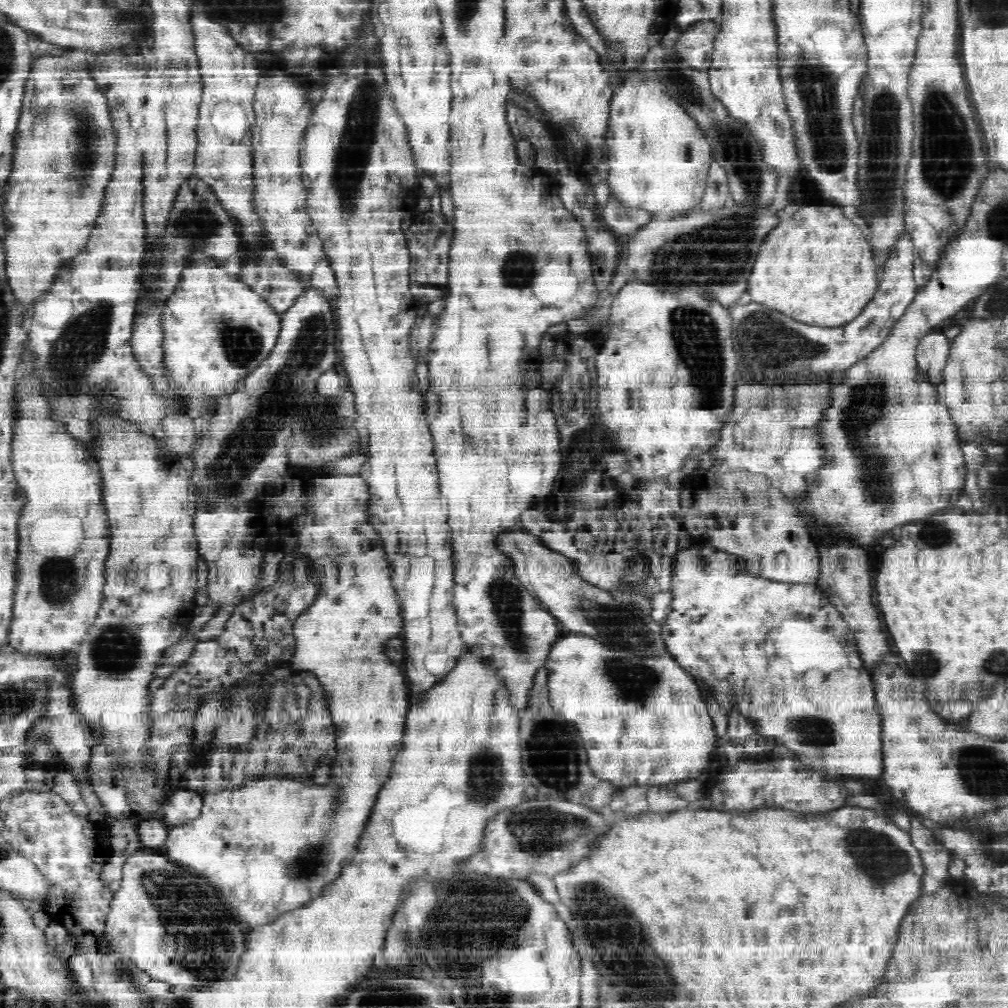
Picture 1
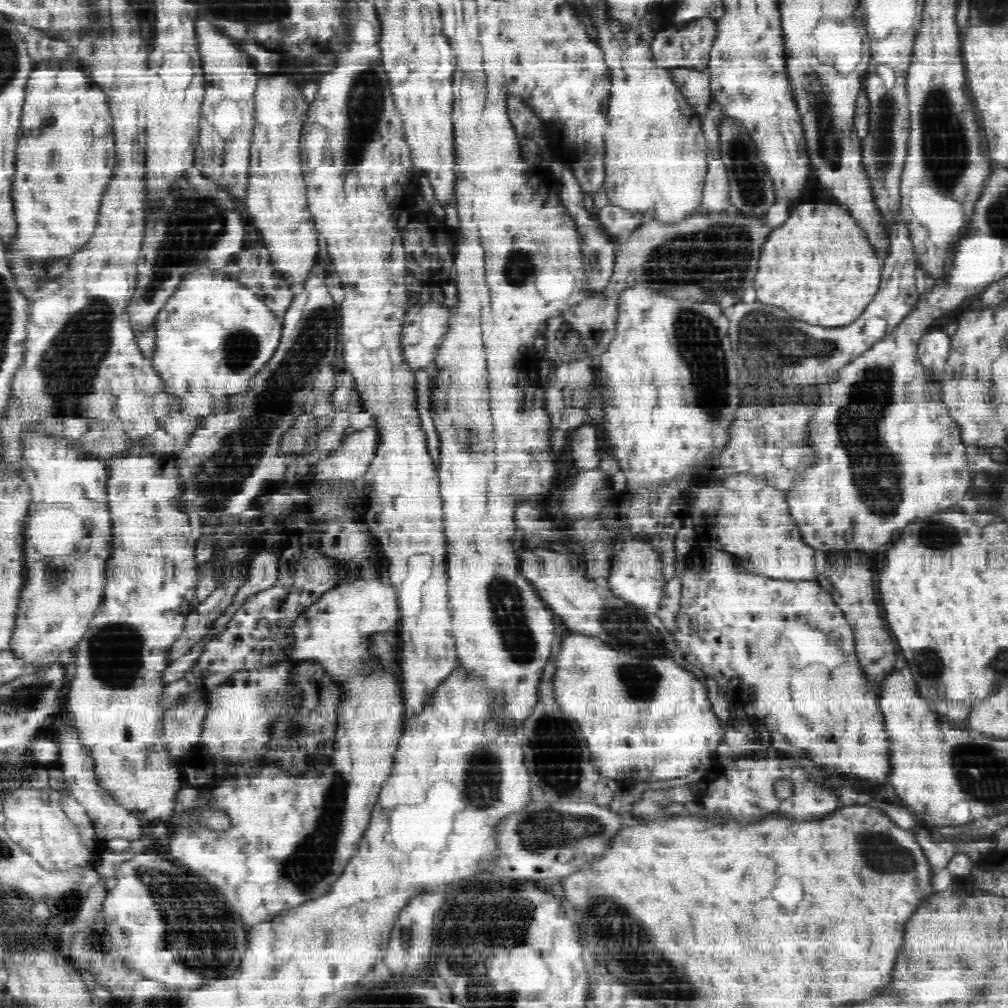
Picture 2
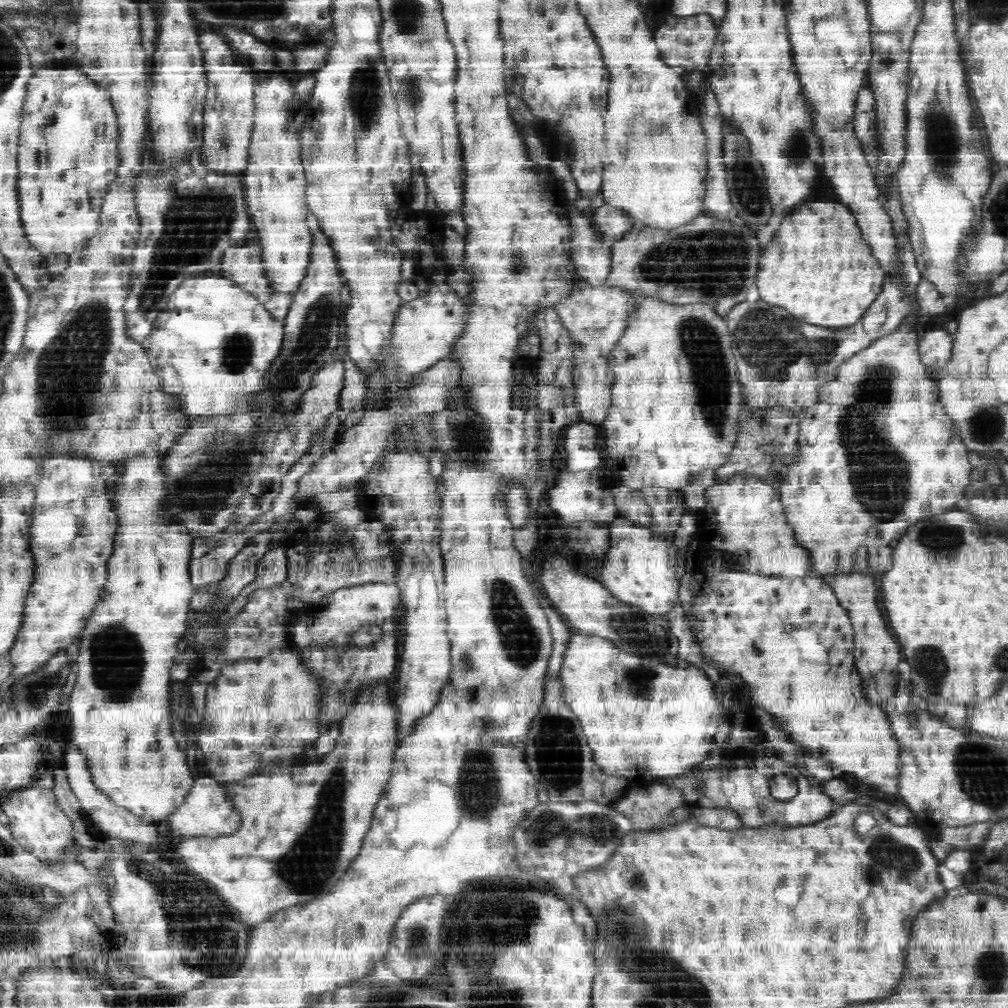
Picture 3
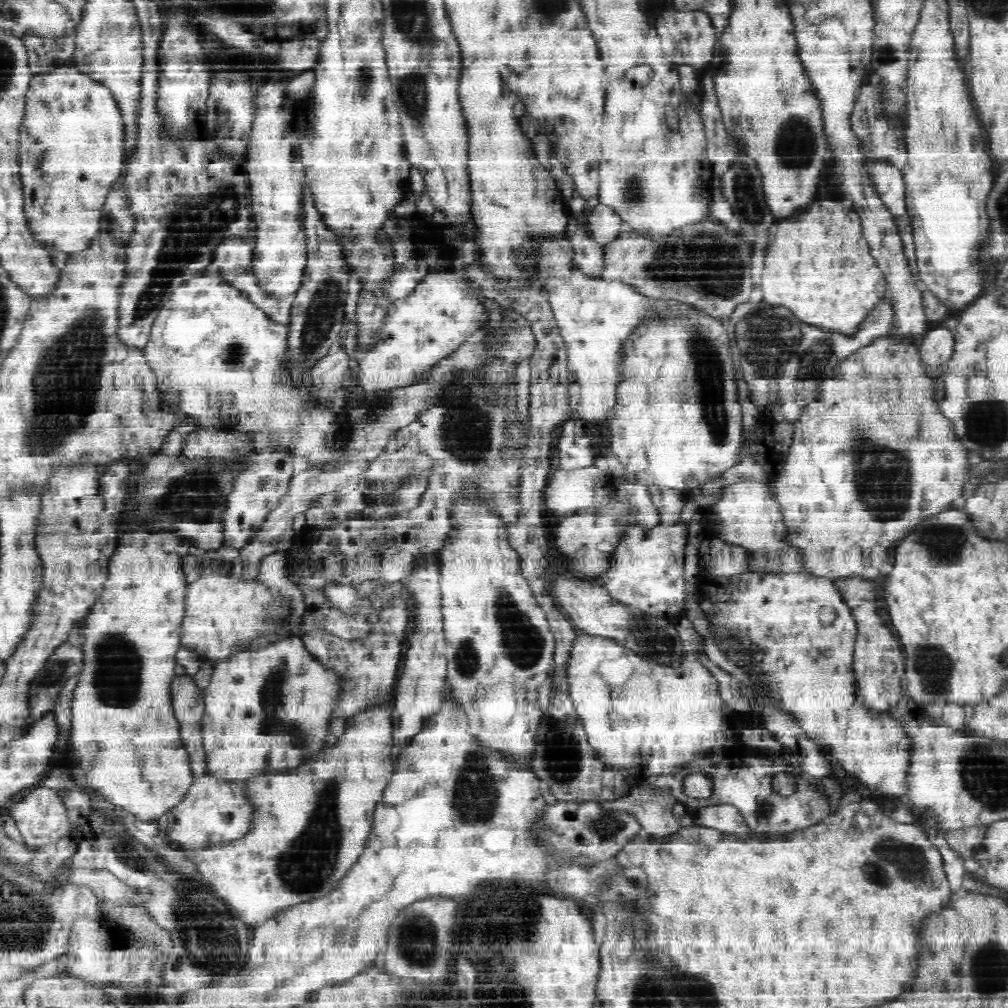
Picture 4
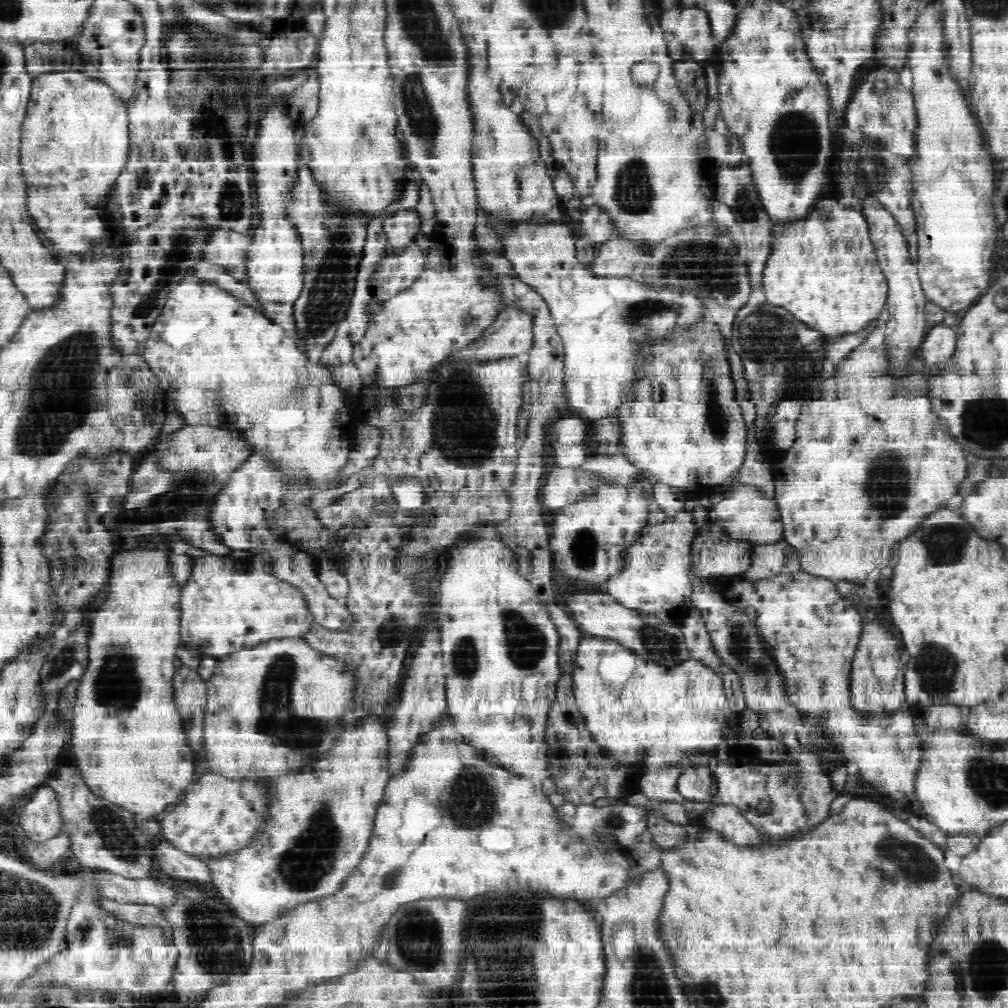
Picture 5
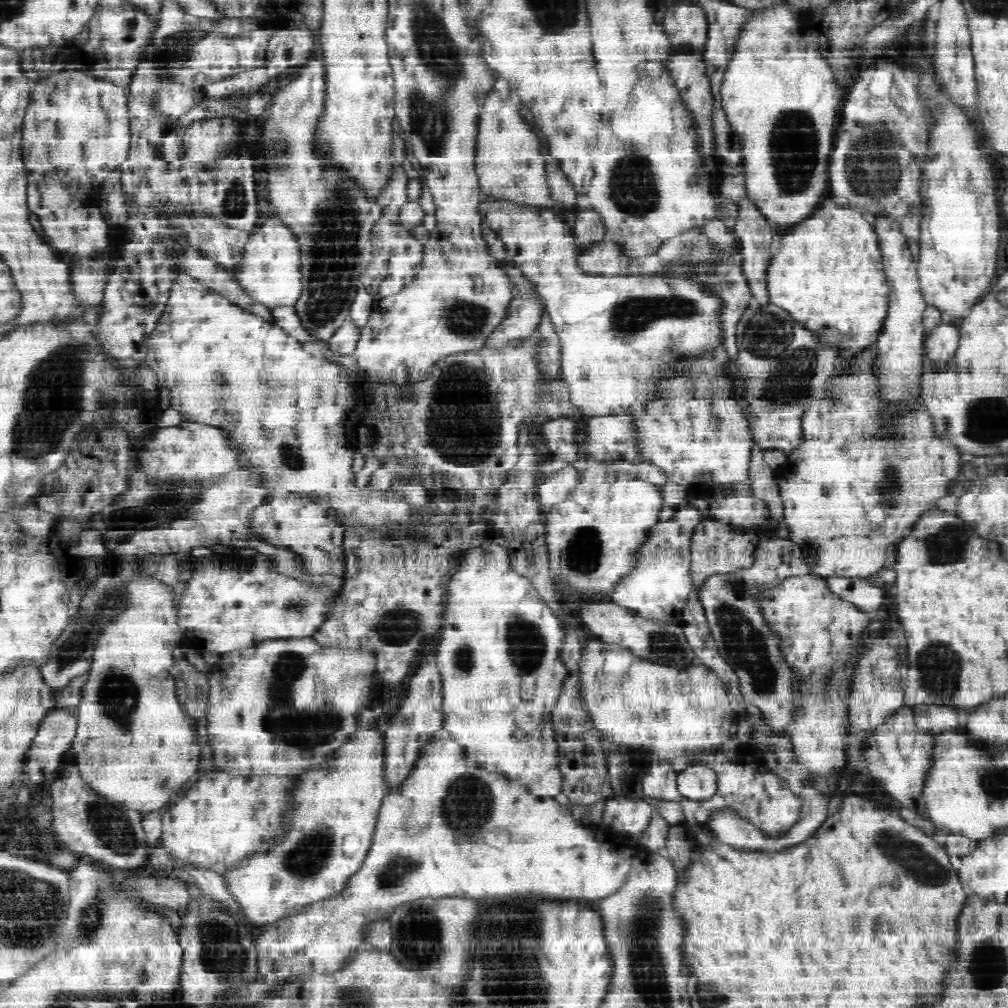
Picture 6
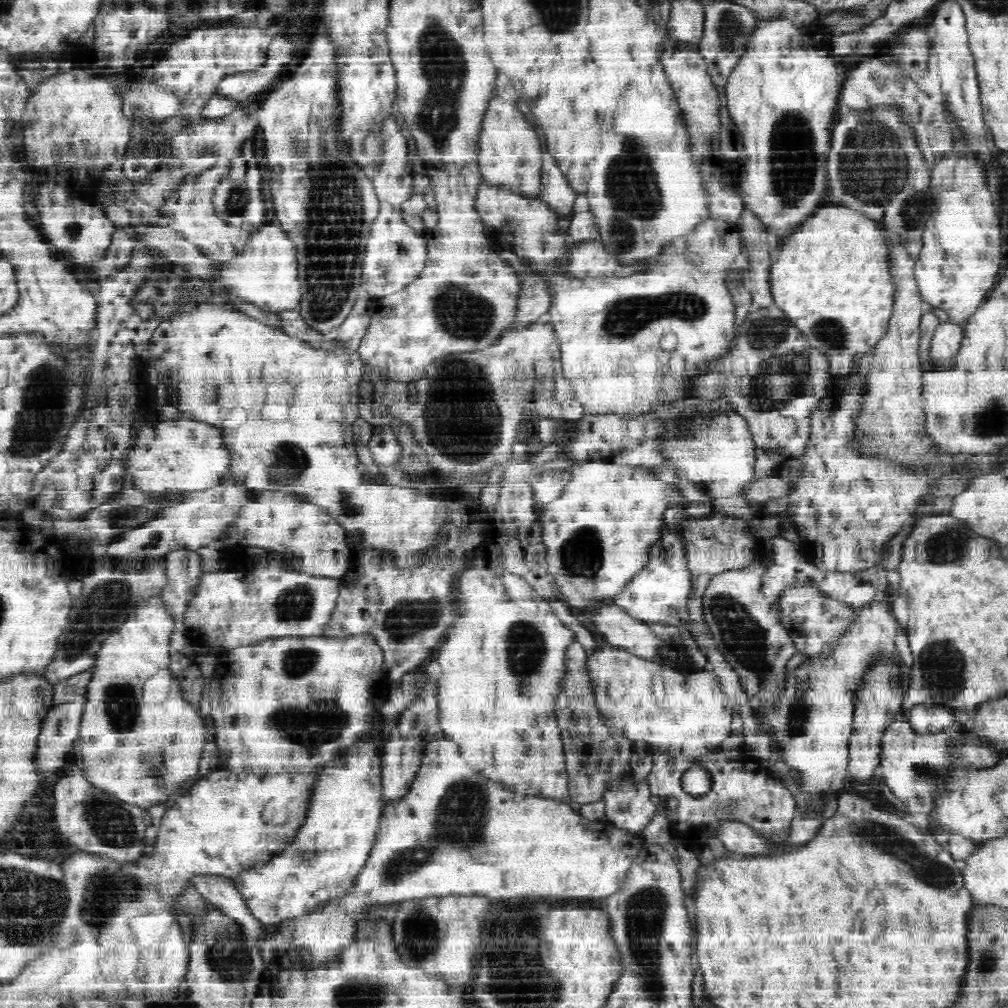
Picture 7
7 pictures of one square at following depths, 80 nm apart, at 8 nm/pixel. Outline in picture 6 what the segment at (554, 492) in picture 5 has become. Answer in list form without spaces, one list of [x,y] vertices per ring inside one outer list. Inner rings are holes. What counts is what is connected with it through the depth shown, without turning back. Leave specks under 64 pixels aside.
[[[572,465],[552,473],[550,476],[545,476],[543,482],[539,480],[535,489],[542,507],[550,508],[556,502],[564,499],[566,494],[570,494],[570,490],[574,488],[576,480],[577,470]]]

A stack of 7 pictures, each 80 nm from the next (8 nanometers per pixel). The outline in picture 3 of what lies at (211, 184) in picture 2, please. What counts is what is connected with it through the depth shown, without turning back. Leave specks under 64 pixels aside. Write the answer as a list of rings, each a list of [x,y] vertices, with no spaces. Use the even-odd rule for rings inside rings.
[[[144,114],[144,136],[138,172],[134,174],[134,205],[140,216],[140,238],[136,242],[132,254],[132,280],[130,290],[126,290],[128,298],[124,298],[124,333],[136,345],[146,346],[154,328],[154,321],[167,306],[172,292],[194,274],[200,274],[220,262],[220,252],[232,244],[240,244],[250,230],[250,214],[244,210],[246,196],[242,176],[228,172],[224,174],[219,168],[210,168],[203,156],[203,145],[194,146],[186,156],[176,160],[174,164],[165,164],[157,158],[154,144],[154,128],[151,127],[149,116]]]

